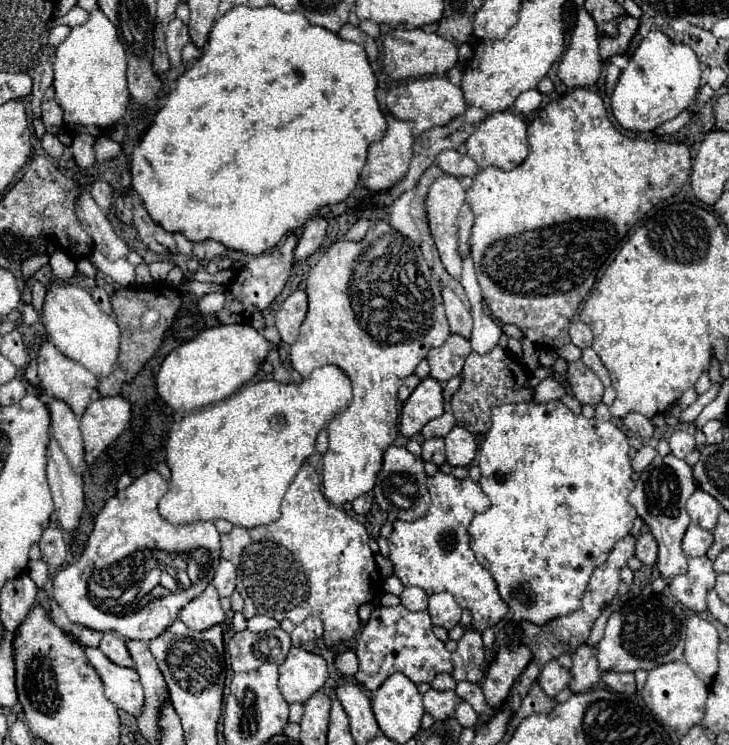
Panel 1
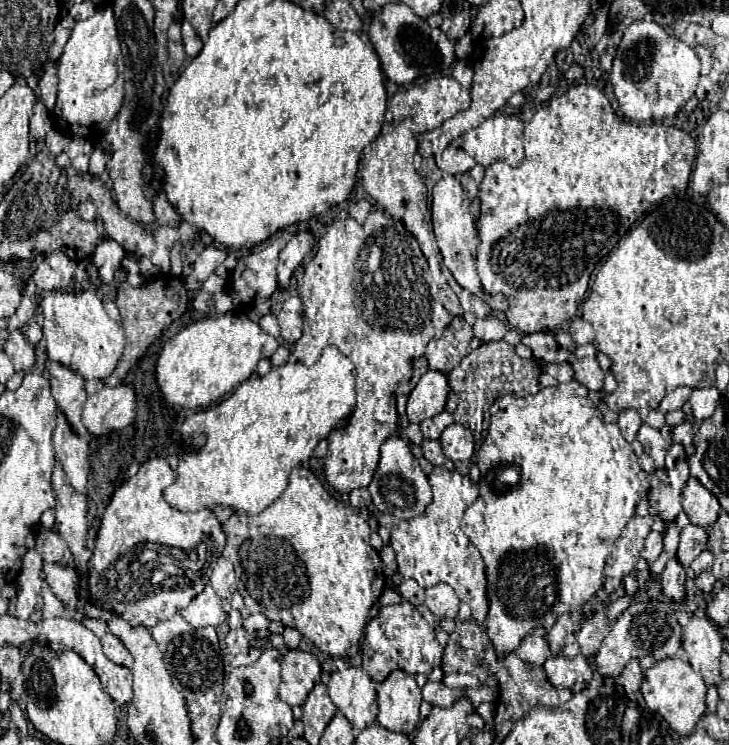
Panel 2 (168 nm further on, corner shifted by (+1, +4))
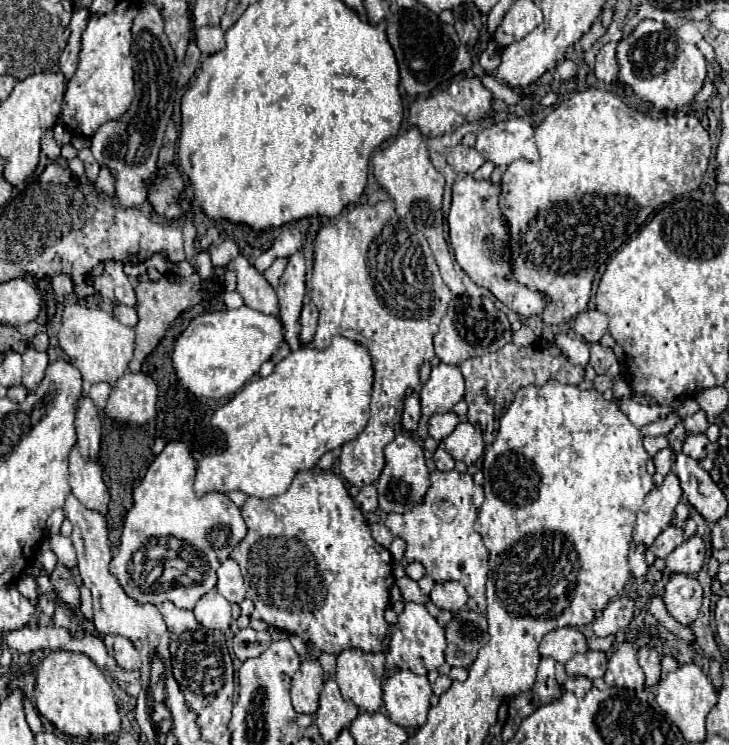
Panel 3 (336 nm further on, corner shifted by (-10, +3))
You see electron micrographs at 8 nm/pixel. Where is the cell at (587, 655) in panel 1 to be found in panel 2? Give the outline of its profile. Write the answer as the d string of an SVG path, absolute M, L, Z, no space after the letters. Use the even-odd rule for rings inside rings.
M603 610L589 616L577 632L577 642L581 646L581 652L585 656L593 656L601 646L603 638L607 636L607 632L609 632L609 618L605 616Z

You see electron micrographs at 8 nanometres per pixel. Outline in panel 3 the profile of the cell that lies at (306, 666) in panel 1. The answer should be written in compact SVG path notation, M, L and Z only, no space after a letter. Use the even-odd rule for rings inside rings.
M306 659L292 677L292 705L298 713L314 713L318 709L318 695L324 685L324 669L318 661Z

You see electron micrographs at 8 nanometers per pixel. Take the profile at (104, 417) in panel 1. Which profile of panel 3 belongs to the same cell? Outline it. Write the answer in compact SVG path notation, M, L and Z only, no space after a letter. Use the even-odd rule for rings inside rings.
M124 373L106 401L106 417L122 423L146 423L156 415L156 383L144 373Z

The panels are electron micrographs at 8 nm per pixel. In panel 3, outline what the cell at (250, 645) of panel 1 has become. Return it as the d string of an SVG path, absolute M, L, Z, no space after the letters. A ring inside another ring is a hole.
M246 627L236 633L232 641L232 649L240 661L246 661L250 657L262 655L270 647L270 643L272 643L272 637L268 631L254 631L252 627Z

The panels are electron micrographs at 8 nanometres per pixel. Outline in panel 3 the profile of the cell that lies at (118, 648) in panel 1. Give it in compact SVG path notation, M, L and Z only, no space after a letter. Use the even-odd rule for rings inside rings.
M126 637L114 639L114 657L122 669L140 669L140 653Z

